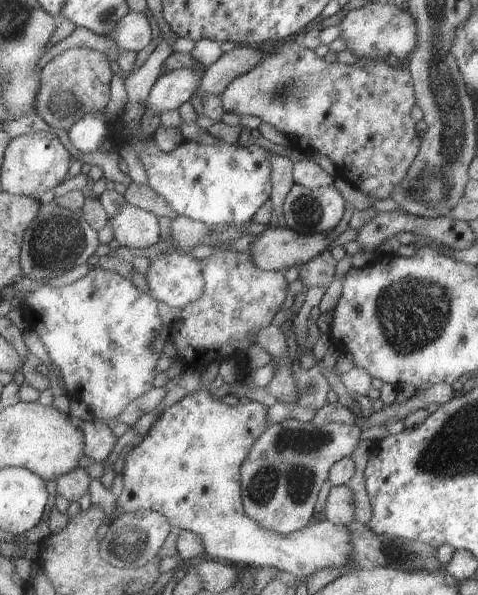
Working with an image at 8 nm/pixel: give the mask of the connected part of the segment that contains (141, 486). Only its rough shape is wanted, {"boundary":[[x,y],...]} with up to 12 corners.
{"boundary":[[196,390],[124,460],[125,513],[155,510],[206,555],[296,578],[347,569],[351,532],[245,512],[267,406]]}

